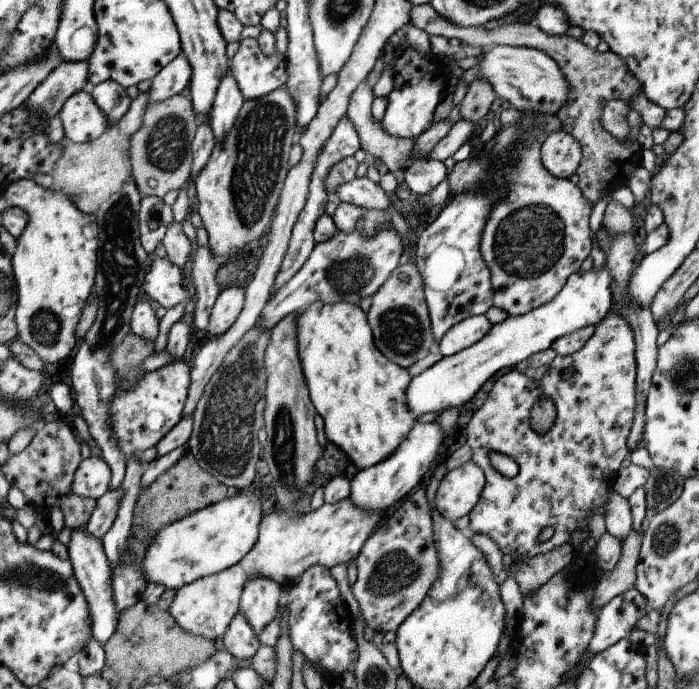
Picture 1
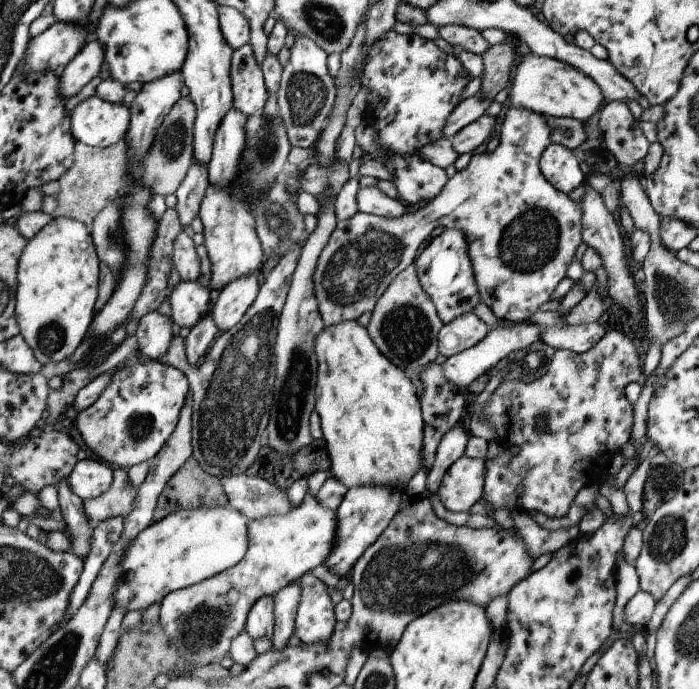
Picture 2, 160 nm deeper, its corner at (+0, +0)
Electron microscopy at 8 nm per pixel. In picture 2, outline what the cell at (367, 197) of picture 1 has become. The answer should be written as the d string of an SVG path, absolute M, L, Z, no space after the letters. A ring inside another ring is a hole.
M376 187L358 188L356 205L362 213L385 217L386 219L396 219L405 214L403 202L387 197Z

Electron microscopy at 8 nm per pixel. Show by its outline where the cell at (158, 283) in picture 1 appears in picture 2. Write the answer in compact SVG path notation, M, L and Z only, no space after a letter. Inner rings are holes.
M181 281L176 284L169 294L171 308L170 319L181 329L190 329L197 321L211 316L209 300L210 291L207 288Z

